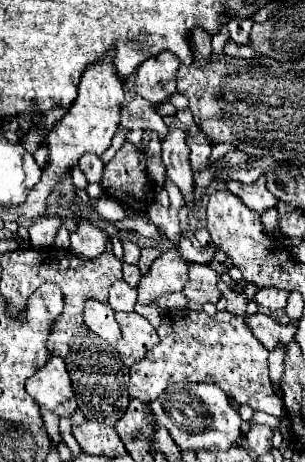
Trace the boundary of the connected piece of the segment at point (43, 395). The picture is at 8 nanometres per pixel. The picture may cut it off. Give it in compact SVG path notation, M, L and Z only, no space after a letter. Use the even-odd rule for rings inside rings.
M50 357L42 369L38 369L28 381L26 391L44 409L58 417L72 415L76 411L76 395L70 375L60 357Z

